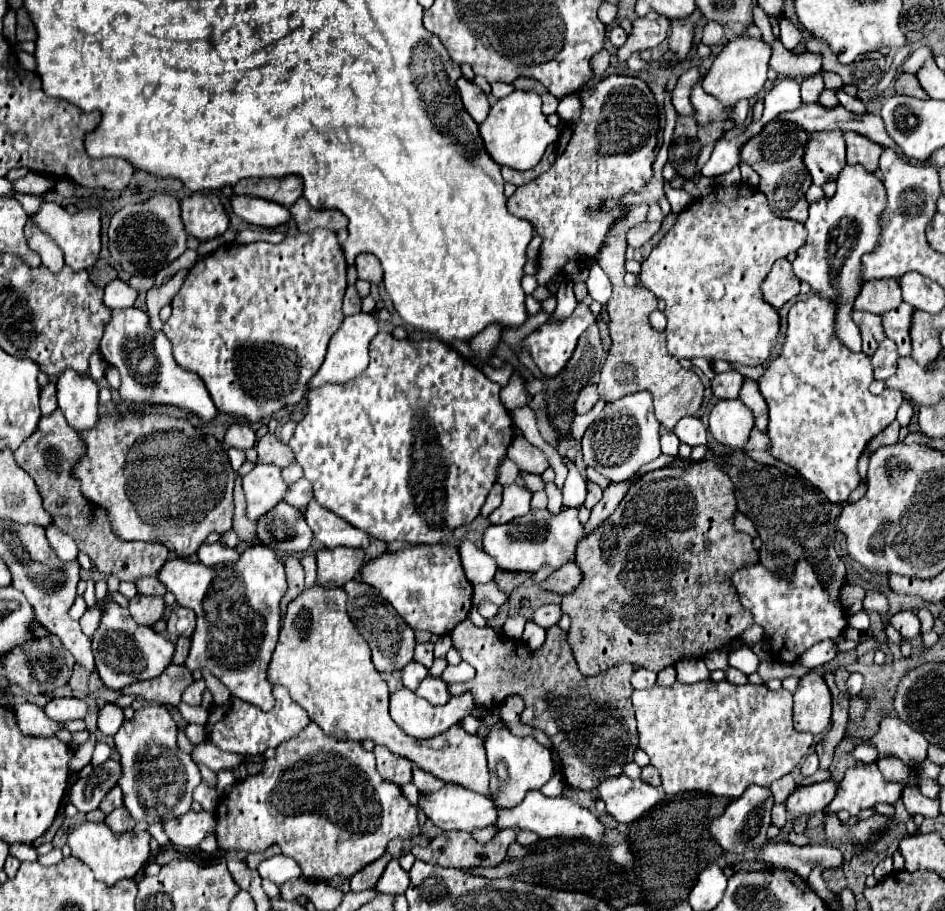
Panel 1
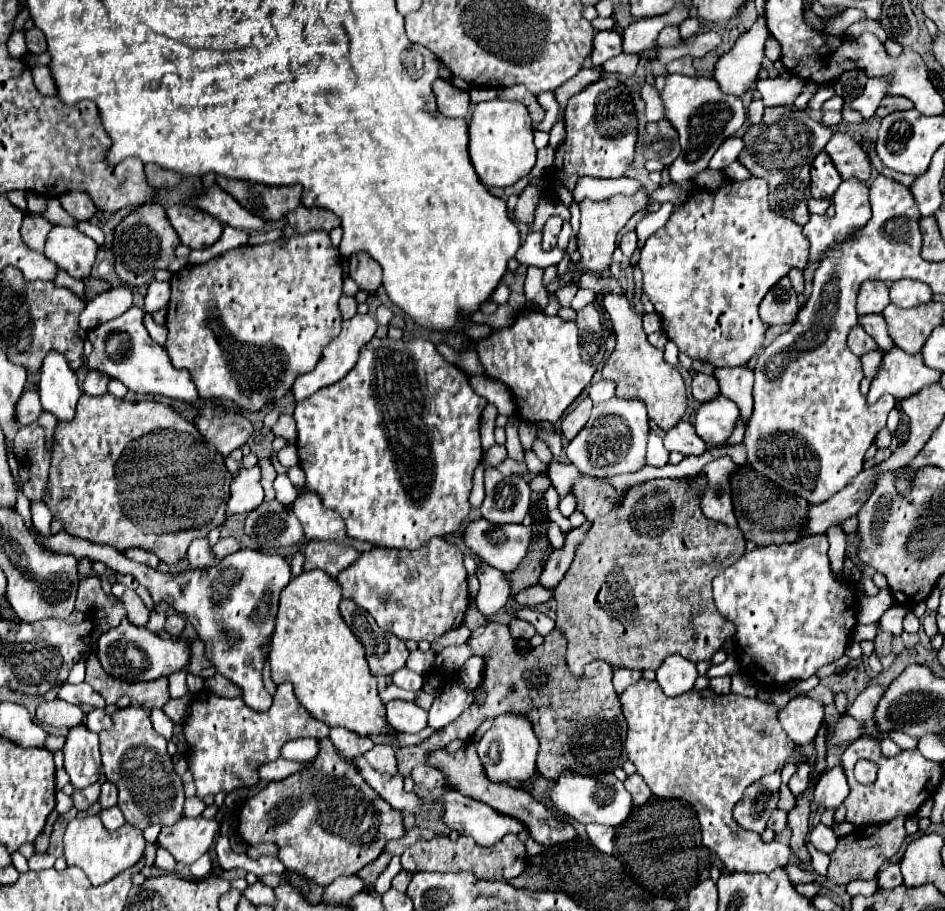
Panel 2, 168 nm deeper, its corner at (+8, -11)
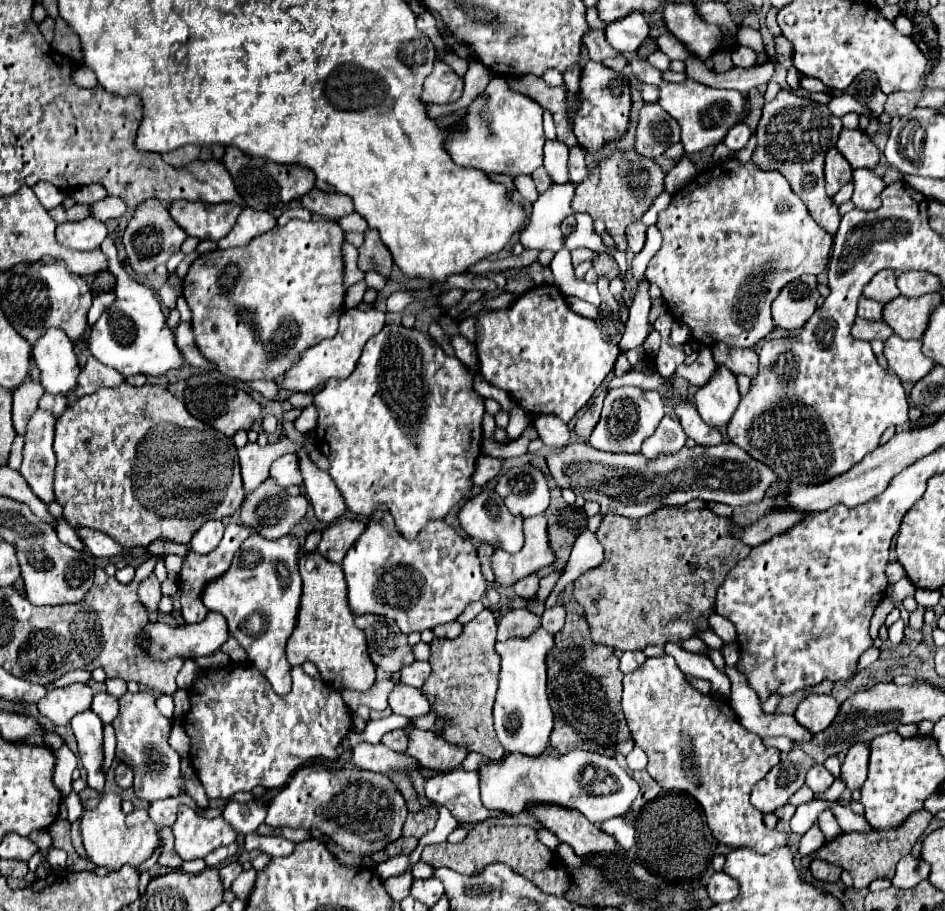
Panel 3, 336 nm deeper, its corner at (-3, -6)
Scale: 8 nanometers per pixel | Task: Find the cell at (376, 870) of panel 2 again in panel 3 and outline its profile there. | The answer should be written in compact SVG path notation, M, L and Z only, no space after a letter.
M400 837L394 843L390 843L390 847L384 847L384 849L386 849L388 857L394 857L394 855L400 855L400 853L404 853L404 855L412 853L416 849L416 845L418 845L418 839L414 839L414 837L408 837L408 839Z

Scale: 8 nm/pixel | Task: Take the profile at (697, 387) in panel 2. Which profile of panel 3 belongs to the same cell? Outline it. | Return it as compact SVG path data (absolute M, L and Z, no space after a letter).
M700 345L700 349L698 349L698 359L696 359L692 365L680 365L680 367L676 369L676 373L678 373L680 377L688 379L692 385L700 387L700 385L704 385L704 383L712 377L714 369L716 369L716 363L714 363L714 359L712 359L710 347Z

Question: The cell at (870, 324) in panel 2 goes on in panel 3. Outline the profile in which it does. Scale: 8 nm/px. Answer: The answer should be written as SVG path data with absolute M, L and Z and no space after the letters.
M858 299L858 317L862 319L882 319L882 303L874 301L874 299Z

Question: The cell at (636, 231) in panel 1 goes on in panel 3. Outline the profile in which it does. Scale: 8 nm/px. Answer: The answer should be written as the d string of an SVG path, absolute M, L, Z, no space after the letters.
M634 221L626 227L626 241L632 253L638 253L644 247L644 239L646 239L646 225L642 221Z

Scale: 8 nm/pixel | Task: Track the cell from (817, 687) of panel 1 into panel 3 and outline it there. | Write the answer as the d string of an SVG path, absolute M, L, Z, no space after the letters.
M808 695L798 705L794 717L810 733L820 733L834 721L838 709L840 709L840 705L836 703L836 699L832 695Z

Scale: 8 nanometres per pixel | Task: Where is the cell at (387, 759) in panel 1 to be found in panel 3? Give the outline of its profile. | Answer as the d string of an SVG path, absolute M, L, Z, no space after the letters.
M394 729L394 731L390 731L390 733L386 733L386 735L382 737L382 743L384 743L388 749L392 749L392 751L404 753L404 751L406 751L406 745L408 745L408 737L406 737L406 733L404 733L402 729Z

